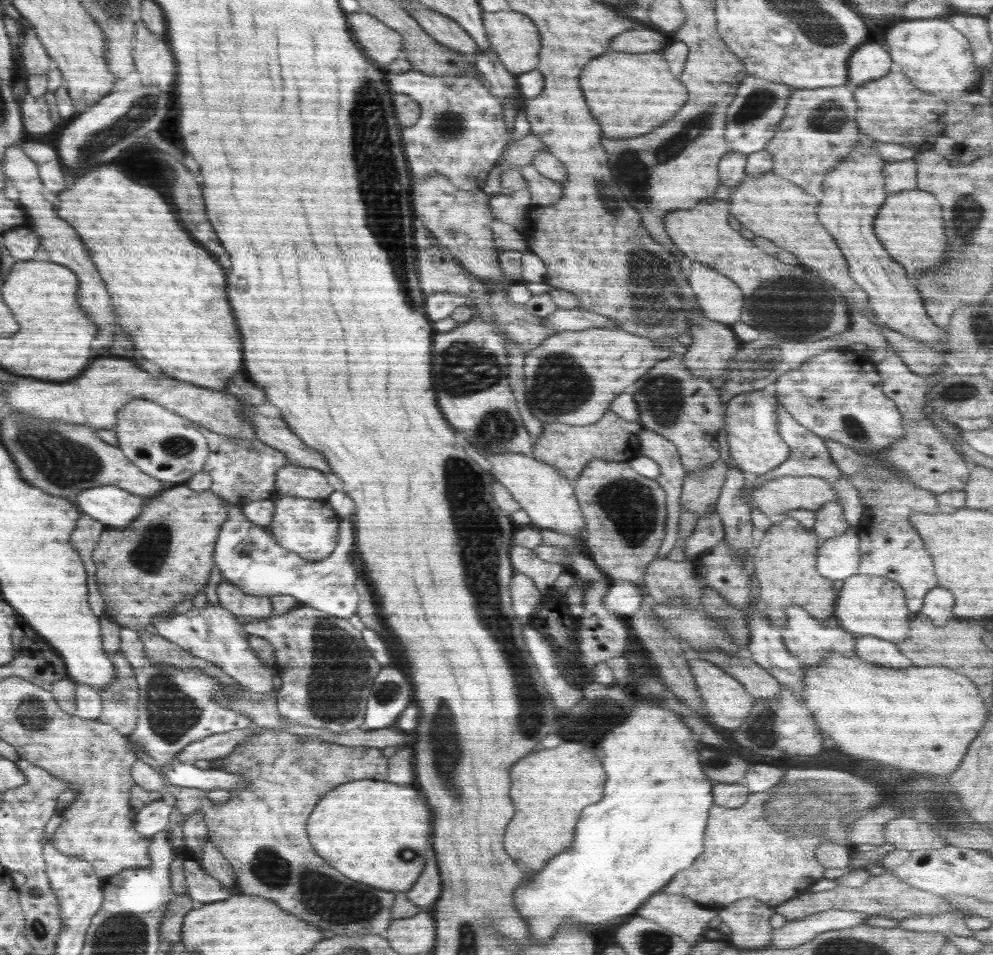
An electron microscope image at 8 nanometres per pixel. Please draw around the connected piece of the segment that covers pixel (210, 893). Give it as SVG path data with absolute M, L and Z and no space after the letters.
M185 859L182 872L188 886L188 895L197 906L224 900L233 895L216 878L206 874L198 860Z

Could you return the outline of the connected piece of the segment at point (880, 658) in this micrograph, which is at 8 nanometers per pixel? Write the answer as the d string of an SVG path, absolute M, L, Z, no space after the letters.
M860 638L856 640L856 654L872 664L882 664L890 668L908 668L912 662L894 646L880 638Z

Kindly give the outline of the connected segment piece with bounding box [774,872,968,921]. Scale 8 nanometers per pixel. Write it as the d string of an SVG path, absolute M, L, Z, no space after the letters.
M884 872L884 874L880 874L880 876L870 876L870 879L866 880L862 885L860 885L858 887L854 887L854 888L838 885L837 887L834 887L834 889L831 889L828 891L821 891L821 892L815 892L815 893L808 893L808 891L807 891L807 892L801 893L796 898L789 900L788 902L784 902L784 904L780 904L780 905L774 907L775 912L778 914L783 914L784 918L787 918L788 921L800 920L800 919L806 918L807 916L813 915L813 914L823 913L824 911L827 911L830 909L849 910L852 912L867 914L870 917L871 916L886 916L887 918L895 918L898 920L902 920L904 918L910 918L911 916L918 915L918 914L946 914L947 912L957 912L957 911L964 913L965 916L968 915L966 912L958 910L956 907L953 907L953 905L949 901L947 901L945 897L940 896L940 895L934 895L931 892L913 887L911 884L908 884L906 881L896 878L896 876L894 876L894 874L890 874L890 872Z

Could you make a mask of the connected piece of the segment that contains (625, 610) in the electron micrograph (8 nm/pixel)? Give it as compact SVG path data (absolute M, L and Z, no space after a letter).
M613 582L604 596L604 606L618 616L634 614L644 601L646 590L633 582Z

